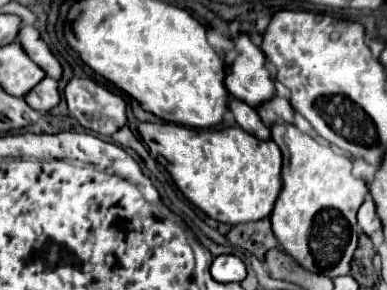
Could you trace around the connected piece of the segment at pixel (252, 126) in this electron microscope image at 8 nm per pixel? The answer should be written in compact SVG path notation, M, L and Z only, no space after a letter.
M232 99L232 101L228 103L228 107L230 107L230 111L234 113L236 123L238 123L244 131L252 133L254 137L258 137L258 139L262 139L262 141L270 139L270 129L262 123L262 119L258 117L258 113L256 113L254 107L250 107L250 105L246 105L244 101L238 101L238 99Z

